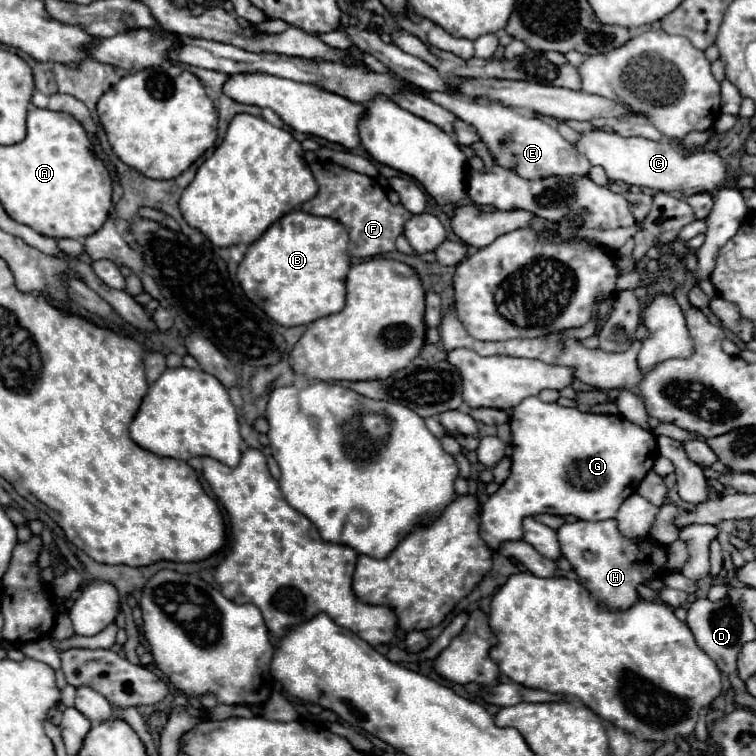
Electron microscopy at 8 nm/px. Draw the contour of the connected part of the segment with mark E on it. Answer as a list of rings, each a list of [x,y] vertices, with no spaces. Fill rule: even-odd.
[[[421,90],[421,96],[453,112],[463,122],[473,124],[477,132],[481,134],[481,140],[489,146],[491,156],[497,160],[497,164],[501,164],[503,168],[515,170],[521,178],[533,180],[533,178],[545,178],[549,174],[551,176],[553,174],[557,176],[571,176],[571,174],[587,176],[589,174],[589,168],[591,168],[589,160],[585,160],[585,156],[581,156],[581,152],[577,152],[577,148],[571,146],[555,128],[551,128],[549,124],[545,124],[543,120],[535,116],[527,116],[525,112],[517,108],[509,108],[497,102],[481,104],[481,102],[455,96],[455,94],[445,94],[445,92],[423,92]]]

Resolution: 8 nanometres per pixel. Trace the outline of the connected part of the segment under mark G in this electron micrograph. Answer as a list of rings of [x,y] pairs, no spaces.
[[[529,396],[511,410],[511,474],[501,488],[487,498],[481,506],[481,538],[491,550],[497,550],[501,542],[523,538],[523,518],[535,514],[573,514],[579,520],[609,520],[615,518],[621,502],[629,498],[645,474],[653,468],[657,458],[657,436],[651,430],[637,428],[637,424],[625,420],[621,414],[591,414],[577,408],[563,408],[555,402],[541,402],[537,396]]]

